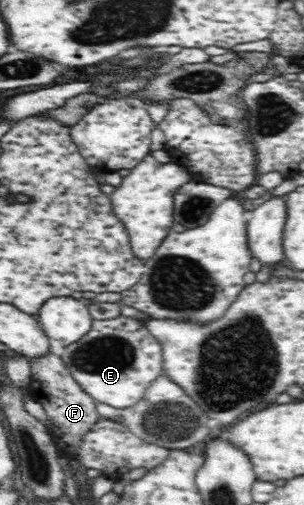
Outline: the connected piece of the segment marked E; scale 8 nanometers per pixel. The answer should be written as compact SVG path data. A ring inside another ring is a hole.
M130 316L93 320L90 332L64 349L62 361L82 389L98 402L119 409L130 408L144 399L146 389L163 373L162 345L150 338L143 320Z

